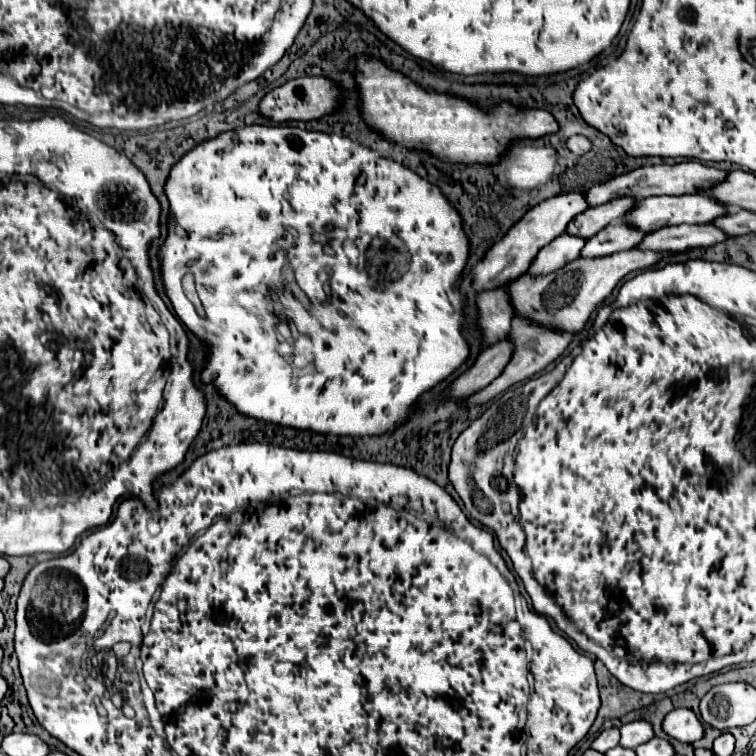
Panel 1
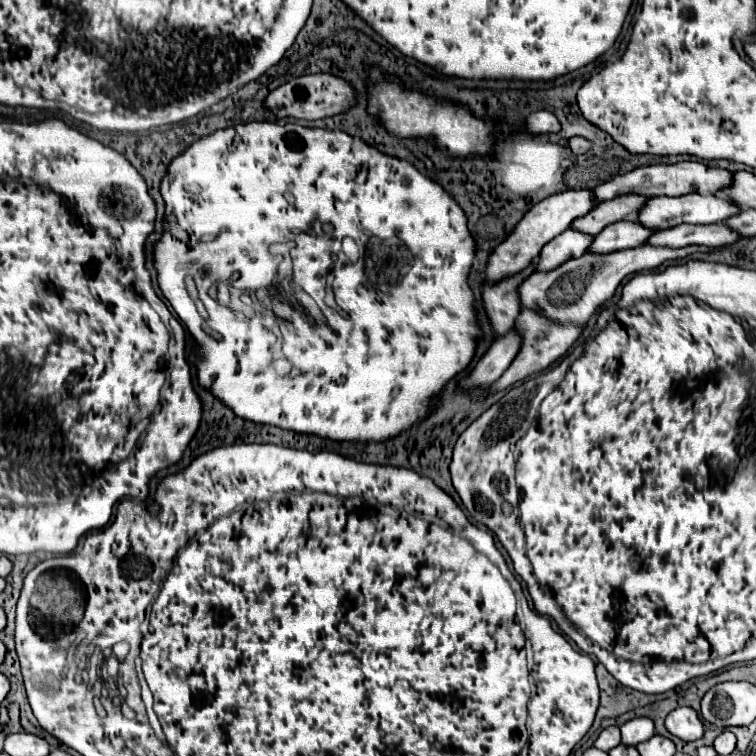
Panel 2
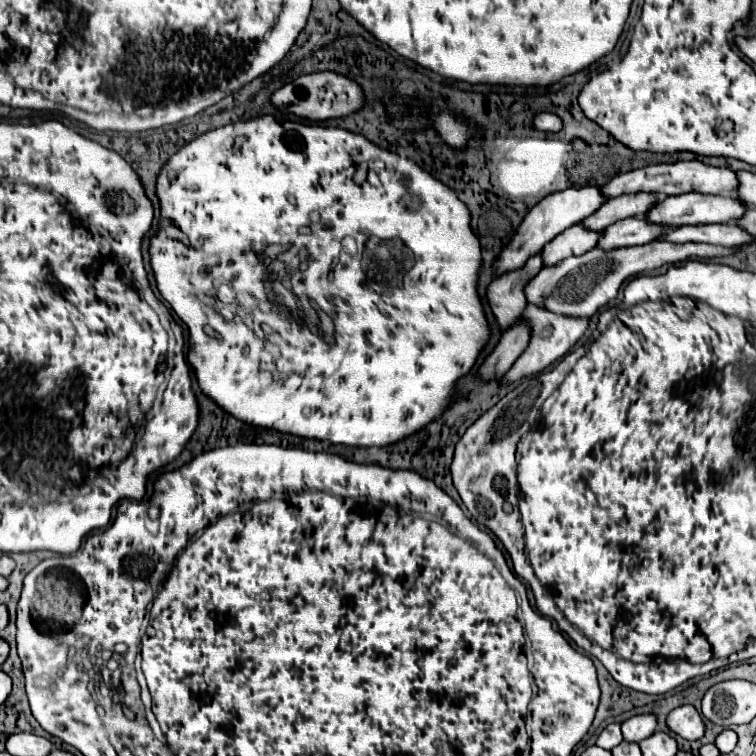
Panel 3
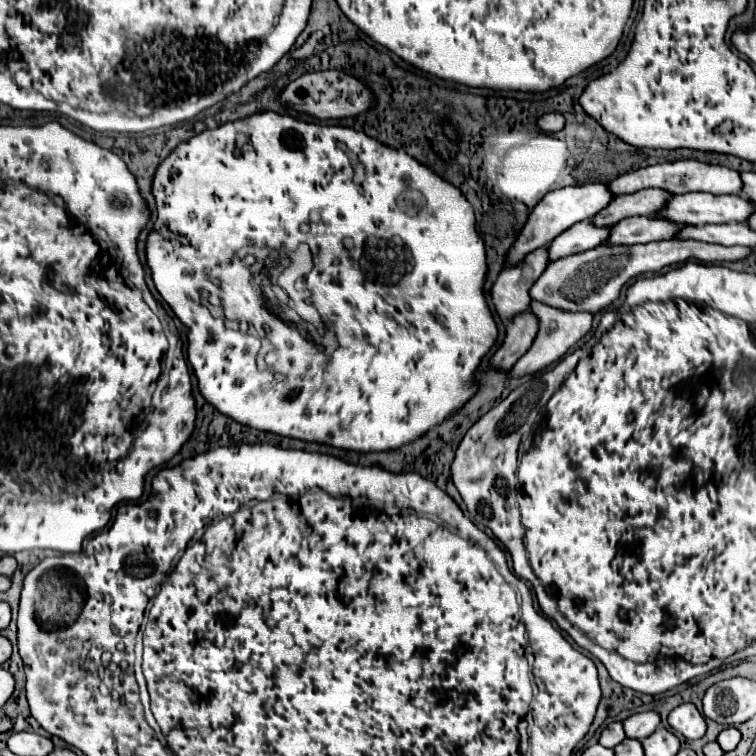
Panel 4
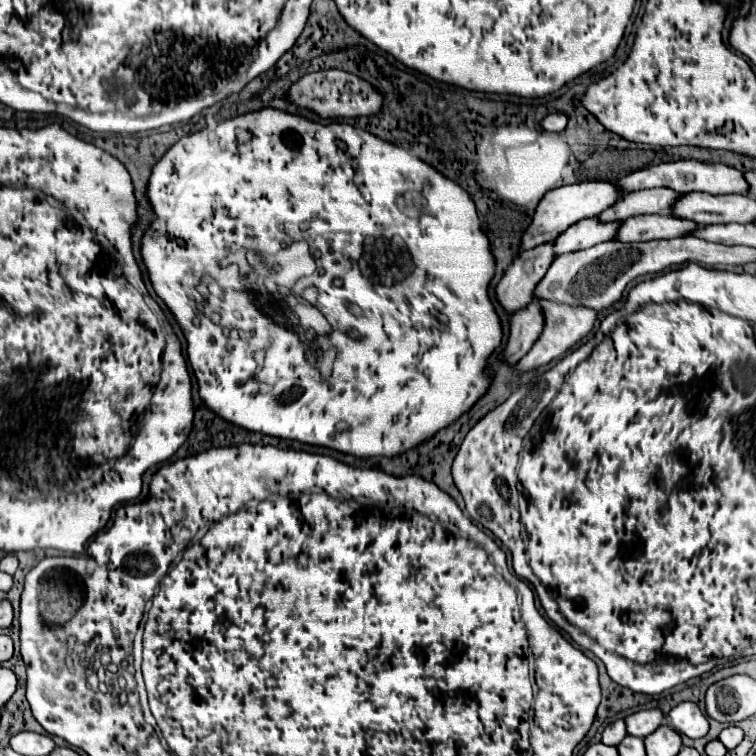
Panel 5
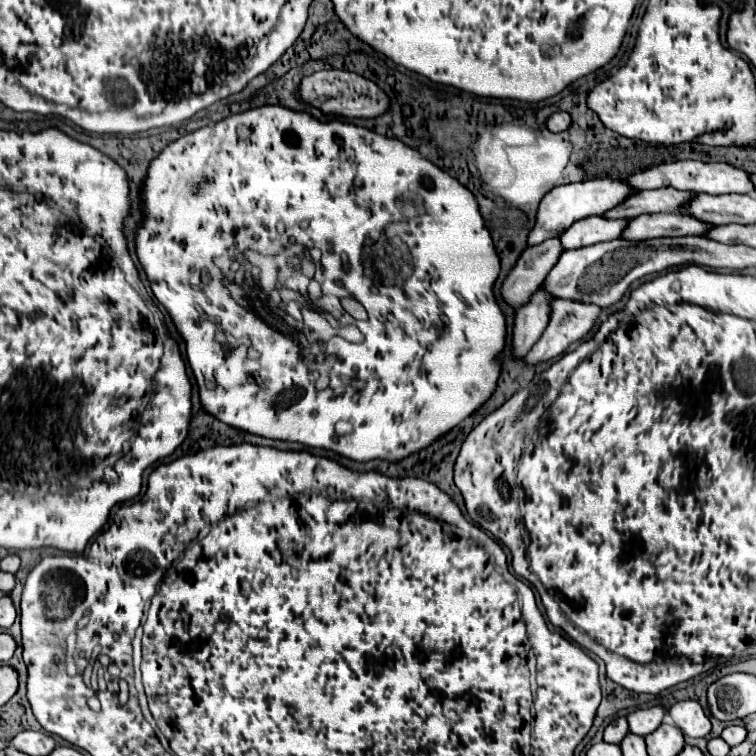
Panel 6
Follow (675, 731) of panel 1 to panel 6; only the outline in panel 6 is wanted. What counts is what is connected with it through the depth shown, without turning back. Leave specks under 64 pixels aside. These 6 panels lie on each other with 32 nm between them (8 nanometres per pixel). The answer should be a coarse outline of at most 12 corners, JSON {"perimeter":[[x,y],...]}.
{"perimeter":[[680,700],[668,714],[686,736],[712,730],[698,700]]}

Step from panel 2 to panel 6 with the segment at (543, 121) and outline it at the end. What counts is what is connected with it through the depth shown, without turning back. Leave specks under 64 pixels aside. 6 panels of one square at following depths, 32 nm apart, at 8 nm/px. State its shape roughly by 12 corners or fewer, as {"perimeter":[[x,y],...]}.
{"perimeter":[[556,112],[546,126],[552,132],[566,132],[572,126],[568,112]]}

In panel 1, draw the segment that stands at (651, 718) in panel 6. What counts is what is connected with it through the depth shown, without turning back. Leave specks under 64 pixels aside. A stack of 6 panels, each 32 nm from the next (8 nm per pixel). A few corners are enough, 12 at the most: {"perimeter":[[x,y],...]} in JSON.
{"perimeter":[[648,720],[620,726],[620,746],[636,748],[654,736]]}

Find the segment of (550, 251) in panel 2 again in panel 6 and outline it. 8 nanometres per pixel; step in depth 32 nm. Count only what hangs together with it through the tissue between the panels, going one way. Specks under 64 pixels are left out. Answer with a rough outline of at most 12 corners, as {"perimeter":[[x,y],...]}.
{"perimeter":[[576,220],[560,236],[564,250],[620,238],[628,220]]}

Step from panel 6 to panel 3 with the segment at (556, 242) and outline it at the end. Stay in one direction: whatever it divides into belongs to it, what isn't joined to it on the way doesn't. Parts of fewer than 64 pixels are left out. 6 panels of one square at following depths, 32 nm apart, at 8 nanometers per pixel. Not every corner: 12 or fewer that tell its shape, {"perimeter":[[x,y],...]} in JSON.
{"perimeter":[[542,252],[488,286],[488,302],[504,330],[520,318],[524,288],[544,268]]}

